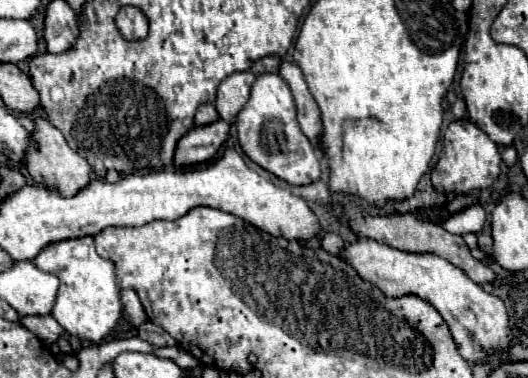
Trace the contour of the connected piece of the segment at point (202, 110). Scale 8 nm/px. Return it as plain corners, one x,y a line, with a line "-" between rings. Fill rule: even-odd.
210,103
200,105
198,111
196,111
196,115
194,115
196,127
198,127
198,125
210,125
210,123
214,123
214,121
218,121
218,119
220,119
220,115
218,115
216,107
210,105

